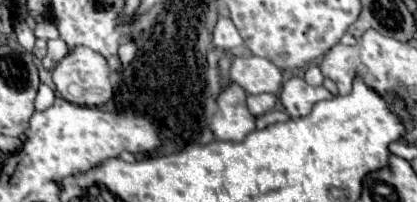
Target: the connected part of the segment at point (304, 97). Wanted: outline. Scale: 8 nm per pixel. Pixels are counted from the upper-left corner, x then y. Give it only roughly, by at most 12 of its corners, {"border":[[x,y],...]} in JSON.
{"border":[[287,79],[279,93],[291,117],[307,115],[317,101],[331,97],[323,85]]}

